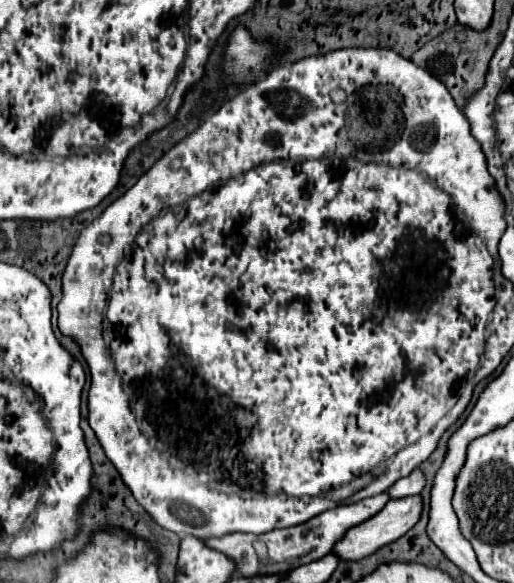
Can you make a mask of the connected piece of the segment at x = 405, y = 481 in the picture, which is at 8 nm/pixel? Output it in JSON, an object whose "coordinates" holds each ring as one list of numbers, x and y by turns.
{"coordinates":[[415,469,411,475,399,479,397,483,393,483,385,493,391,499,403,499,403,497,409,497,409,495,419,495,423,485,425,485,425,477,419,469]]}

